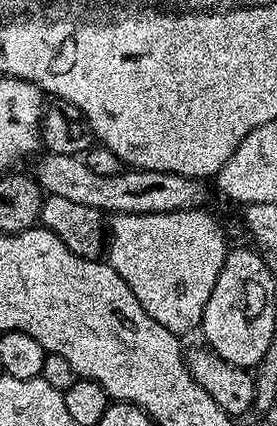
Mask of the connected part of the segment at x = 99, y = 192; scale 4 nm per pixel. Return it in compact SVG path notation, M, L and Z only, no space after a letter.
M51 152L42 155L44 156L35 165L33 175L46 194L68 198L69 201L89 205L90 208L113 215L202 211L211 199L212 184L205 179L190 179L168 171L138 169L124 169L121 174L105 175L94 173L93 169L89 169L86 160L76 155Z

